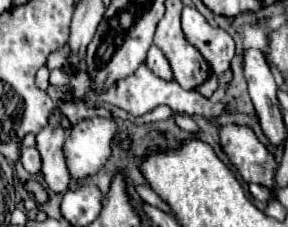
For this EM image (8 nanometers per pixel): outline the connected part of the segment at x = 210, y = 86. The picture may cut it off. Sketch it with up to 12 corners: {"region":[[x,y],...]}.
{"region":[[211,74],[195,90],[201,96],[211,98],[211,94],[217,90],[219,80],[217,74]]}

